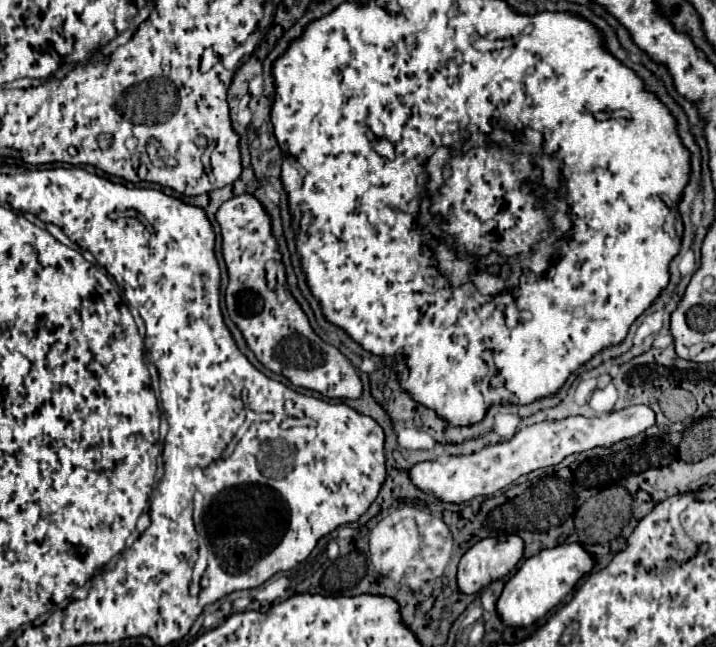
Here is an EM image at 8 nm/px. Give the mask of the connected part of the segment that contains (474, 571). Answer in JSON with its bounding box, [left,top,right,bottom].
[457,536,523,594]

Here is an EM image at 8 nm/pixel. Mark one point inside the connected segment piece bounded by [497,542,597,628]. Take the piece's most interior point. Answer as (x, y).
(542, 582)

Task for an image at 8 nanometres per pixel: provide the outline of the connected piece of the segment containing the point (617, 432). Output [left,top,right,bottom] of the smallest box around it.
[409,404,655,504]

